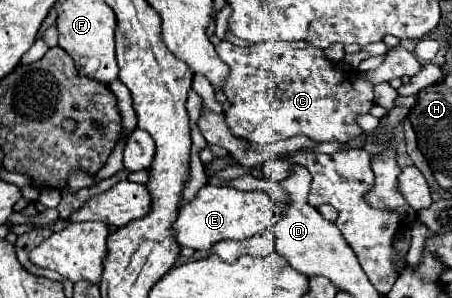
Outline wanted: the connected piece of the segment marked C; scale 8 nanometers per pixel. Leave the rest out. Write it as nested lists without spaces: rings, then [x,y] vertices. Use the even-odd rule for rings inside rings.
[[[220,41],[216,51],[230,67],[228,85],[224,87],[230,103],[226,111],[228,129],[236,137],[256,145],[270,145],[298,135],[318,143],[348,143],[352,137],[364,133],[356,119],[372,109],[372,89],[378,83],[404,75],[412,77],[420,71],[418,59],[402,47],[391,48],[386,53],[386,61],[368,73],[338,69],[322,49],[312,47],[308,41],[250,47],[236,47],[228,41]]]

